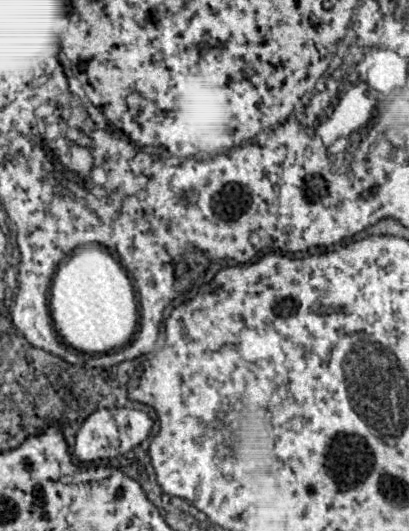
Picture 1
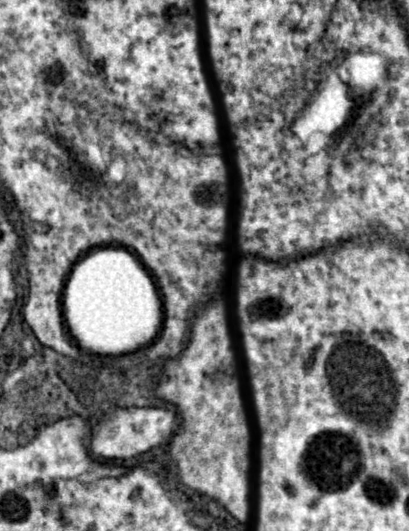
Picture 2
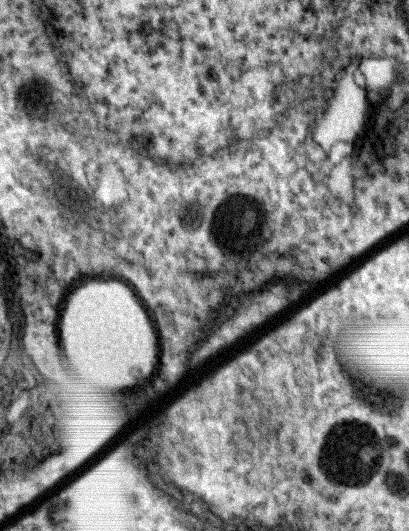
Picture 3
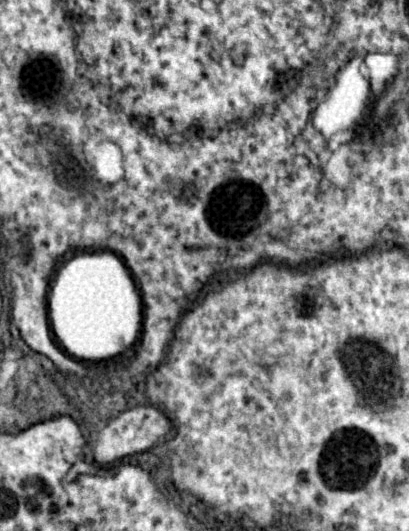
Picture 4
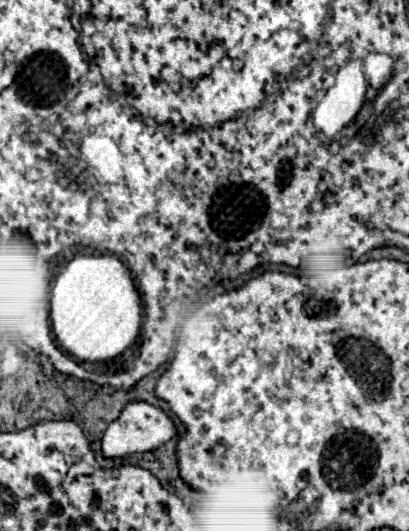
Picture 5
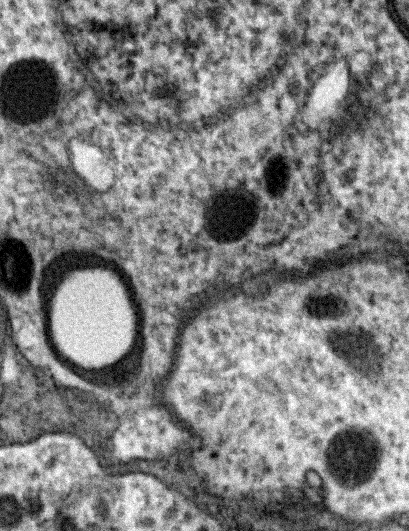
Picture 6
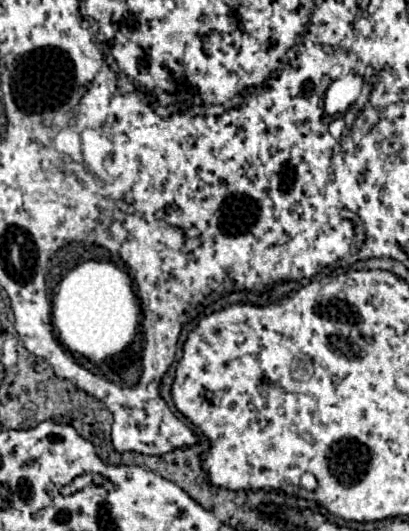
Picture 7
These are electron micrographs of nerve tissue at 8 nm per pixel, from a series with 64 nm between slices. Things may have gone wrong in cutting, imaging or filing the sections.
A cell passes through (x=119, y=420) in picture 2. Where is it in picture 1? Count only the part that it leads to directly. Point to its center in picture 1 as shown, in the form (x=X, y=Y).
(x=107, y=433)

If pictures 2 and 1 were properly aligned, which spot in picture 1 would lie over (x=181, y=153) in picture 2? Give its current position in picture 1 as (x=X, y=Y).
(x=163, y=155)

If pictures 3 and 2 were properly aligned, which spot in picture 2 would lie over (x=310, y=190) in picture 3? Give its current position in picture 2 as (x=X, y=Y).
(x=283, y=178)

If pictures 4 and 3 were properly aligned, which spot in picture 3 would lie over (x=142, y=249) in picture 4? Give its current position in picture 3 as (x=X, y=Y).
(x=153, y=278)

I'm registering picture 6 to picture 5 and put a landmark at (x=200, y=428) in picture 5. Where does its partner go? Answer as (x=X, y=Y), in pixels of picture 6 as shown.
(x=203, y=432)

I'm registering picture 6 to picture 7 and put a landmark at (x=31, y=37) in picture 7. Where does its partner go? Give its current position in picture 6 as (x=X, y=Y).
(x=15, y=50)

